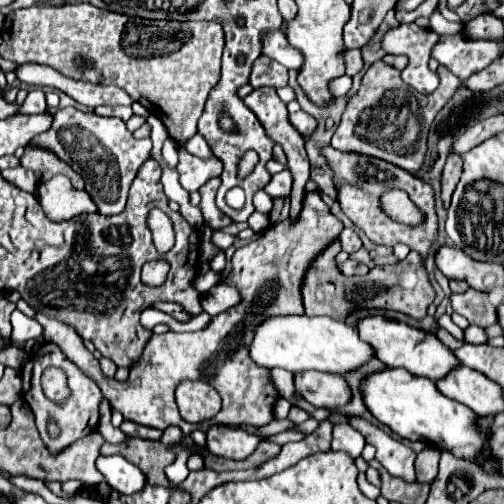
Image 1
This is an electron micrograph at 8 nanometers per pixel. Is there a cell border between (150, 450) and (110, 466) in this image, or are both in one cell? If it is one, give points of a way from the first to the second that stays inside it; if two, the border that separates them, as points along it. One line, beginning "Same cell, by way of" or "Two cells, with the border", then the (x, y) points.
Two cells, with the border (100, 456), (118, 454), (122, 457), (125, 457), (128, 461), (130, 461), (130, 463), (137, 464), (137, 466), (146, 474), (147, 482)

